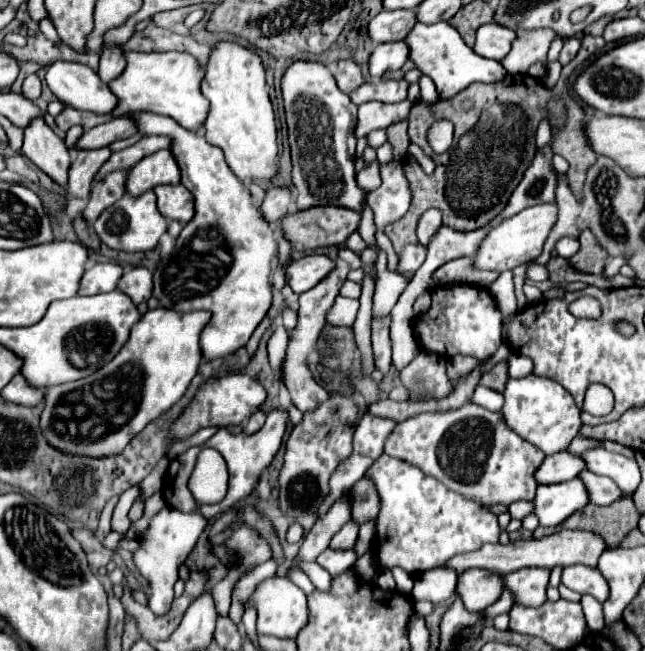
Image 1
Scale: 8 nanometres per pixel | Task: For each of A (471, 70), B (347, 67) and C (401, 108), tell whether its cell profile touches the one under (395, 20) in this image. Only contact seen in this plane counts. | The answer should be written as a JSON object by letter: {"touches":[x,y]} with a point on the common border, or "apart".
{"A":{"touches":[410,31]},"B":"apart","C":"apart"}

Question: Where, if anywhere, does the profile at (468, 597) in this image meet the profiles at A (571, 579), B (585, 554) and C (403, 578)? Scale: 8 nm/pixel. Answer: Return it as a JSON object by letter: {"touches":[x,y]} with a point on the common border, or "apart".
{"A":"apart","B":{"touches":[481,569]},"C":"apart"}

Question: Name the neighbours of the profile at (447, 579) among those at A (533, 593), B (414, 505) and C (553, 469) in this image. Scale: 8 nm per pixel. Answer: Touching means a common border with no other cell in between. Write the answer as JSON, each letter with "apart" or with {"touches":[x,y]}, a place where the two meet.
{"A":"apart","B":{"touches":[430,569]},"C":"apart"}

